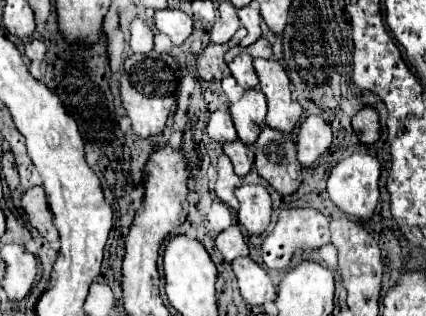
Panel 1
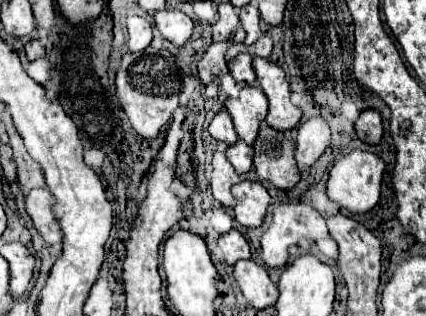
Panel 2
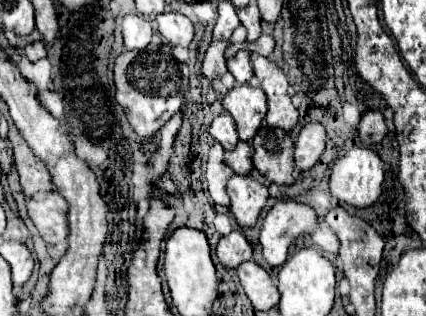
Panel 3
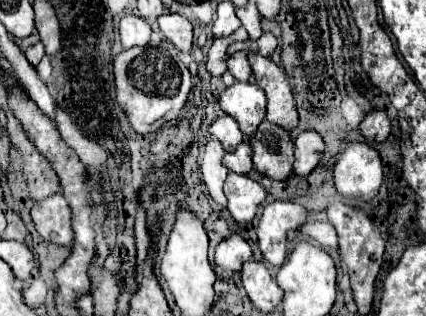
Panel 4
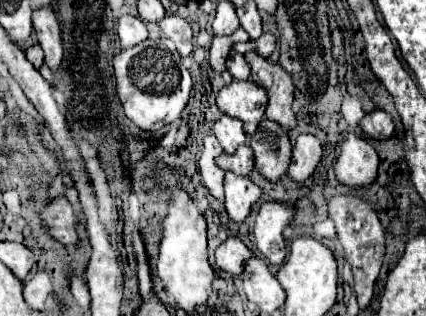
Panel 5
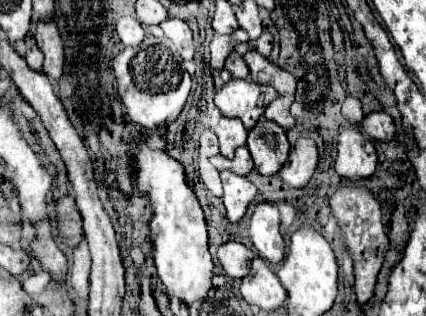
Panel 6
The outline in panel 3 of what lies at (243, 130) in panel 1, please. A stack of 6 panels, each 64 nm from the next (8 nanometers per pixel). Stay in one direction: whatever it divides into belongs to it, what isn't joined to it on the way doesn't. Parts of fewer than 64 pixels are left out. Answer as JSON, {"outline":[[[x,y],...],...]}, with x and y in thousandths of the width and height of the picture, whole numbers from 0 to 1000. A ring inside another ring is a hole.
{"outline":[[[559,266],[549,285],[540,285],[526,304],[521,329],[545,361],[563,443],[568,449],[592,443],[624,367],[620,291],[587,266]]]}

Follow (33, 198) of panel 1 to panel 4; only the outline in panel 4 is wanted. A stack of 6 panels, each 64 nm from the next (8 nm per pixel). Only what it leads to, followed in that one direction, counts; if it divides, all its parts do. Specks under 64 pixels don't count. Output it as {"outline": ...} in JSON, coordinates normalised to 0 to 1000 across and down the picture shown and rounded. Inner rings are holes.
{"outline":[[[141,608],[85,639],[70,665],[75,703],[89,728],[89,741],[127,772],[141,778],[164,778],[174,734],[169,734],[169,709],[164,709],[164,652],[150,633],[150,620]]]}

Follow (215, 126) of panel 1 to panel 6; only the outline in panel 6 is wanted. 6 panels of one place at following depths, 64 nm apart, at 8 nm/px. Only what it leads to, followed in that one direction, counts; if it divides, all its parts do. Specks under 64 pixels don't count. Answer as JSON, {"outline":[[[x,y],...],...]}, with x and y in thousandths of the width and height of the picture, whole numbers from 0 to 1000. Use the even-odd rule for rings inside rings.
{"outline":[[[516,373],[512,399],[502,405],[516,443],[516,487],[531,500],[549,500],[549,475],[577,456],[577,405],[559,373]]]}

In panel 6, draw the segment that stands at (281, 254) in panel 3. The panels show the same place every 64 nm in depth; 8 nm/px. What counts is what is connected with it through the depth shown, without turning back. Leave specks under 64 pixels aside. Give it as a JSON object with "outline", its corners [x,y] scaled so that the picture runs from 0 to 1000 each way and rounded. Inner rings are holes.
{"outline":[[[610,639],[587,696],[587,759],[606,810],[634,835],[667,816],[667,753],[657,741],[657,665],[634,639]]]}

